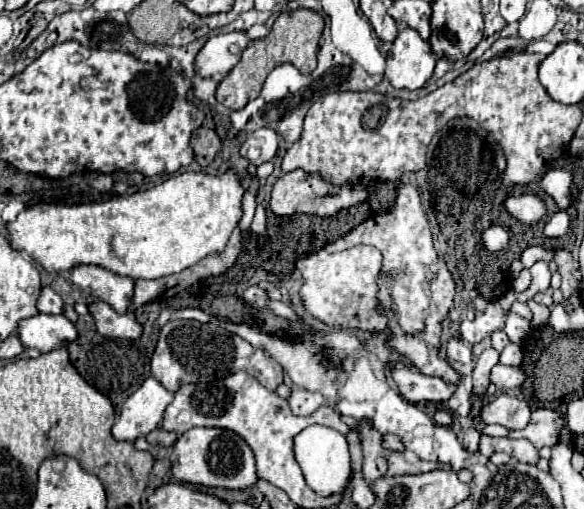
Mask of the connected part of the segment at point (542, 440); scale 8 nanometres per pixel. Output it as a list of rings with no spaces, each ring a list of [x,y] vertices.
[[[541,408],[531,414],[531,420],[523,430],[509,432],[509,438],[527,438],[529,442],[533,442],[535,448],[553,446],[559,438],[559,430],[563,428],[563,424],[565,422],[563,422],[561,414],[557,414],[555,410]]]

